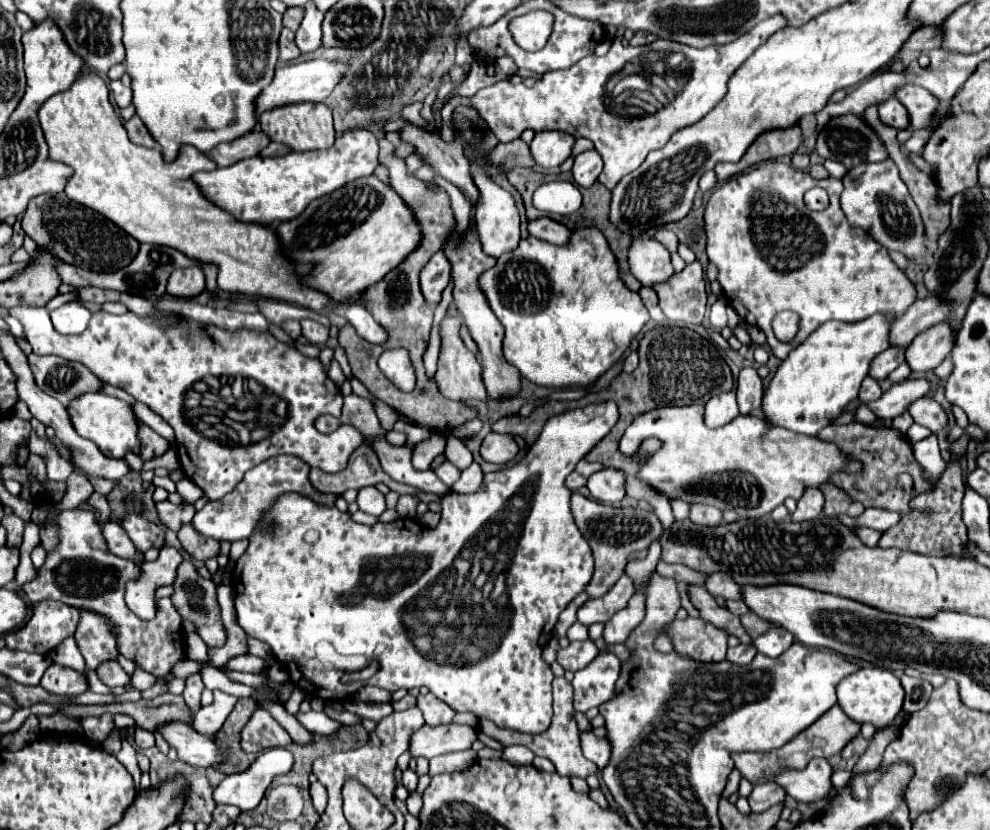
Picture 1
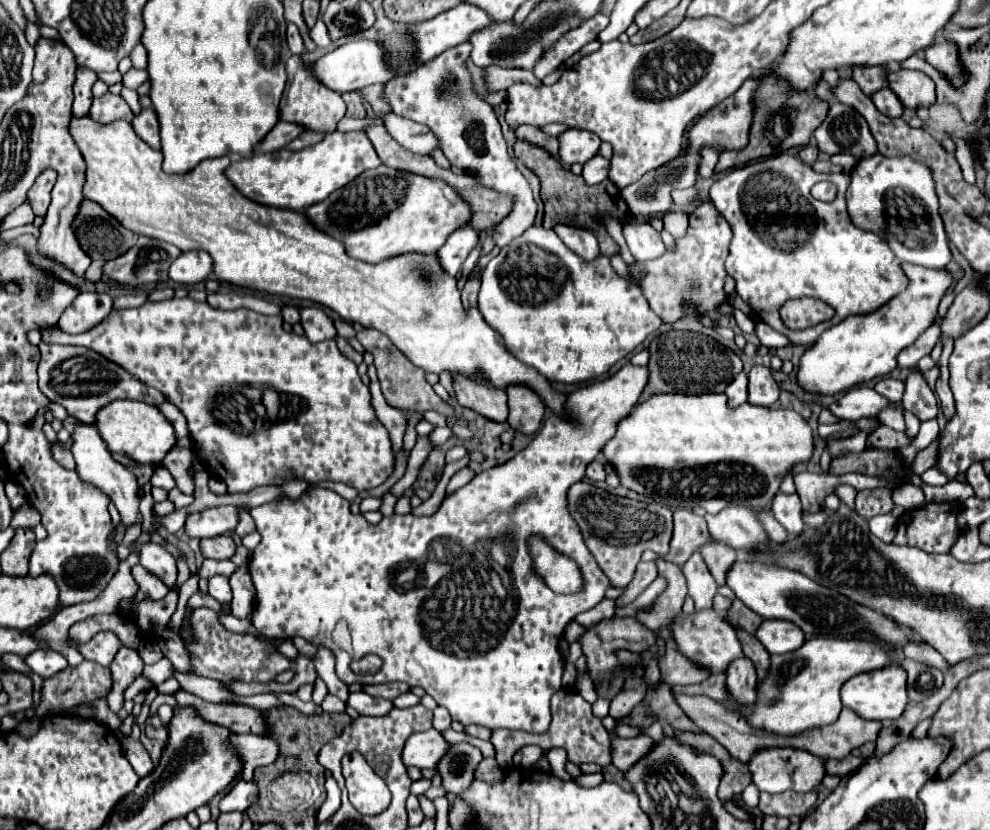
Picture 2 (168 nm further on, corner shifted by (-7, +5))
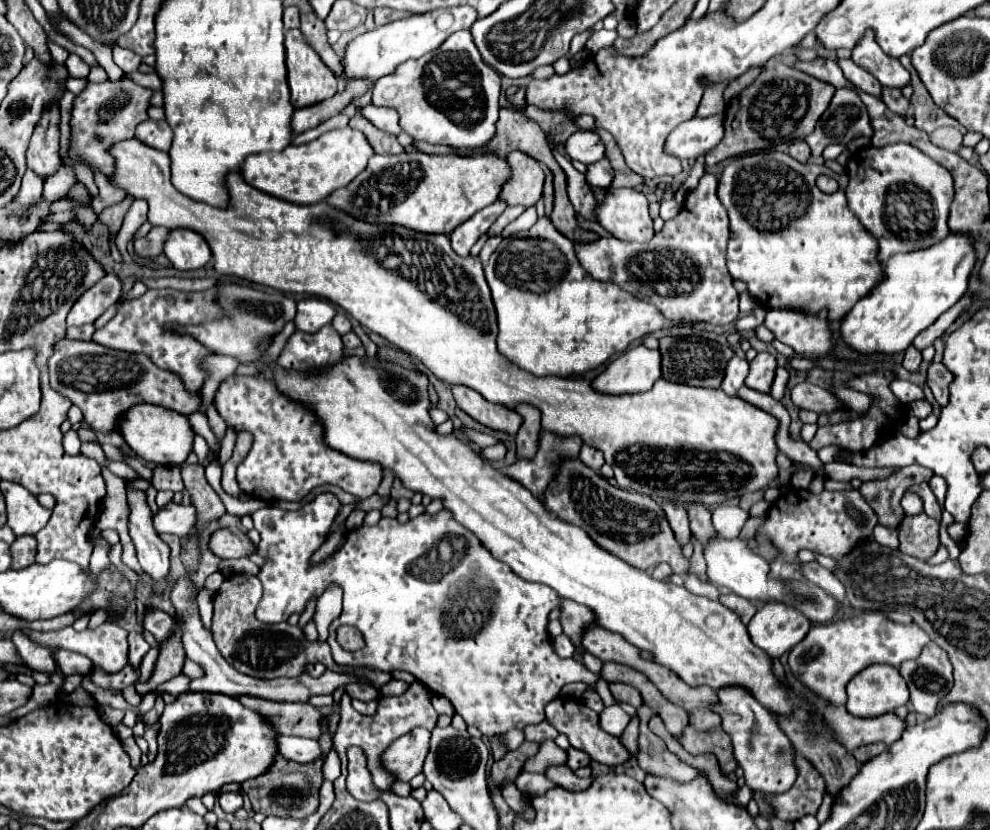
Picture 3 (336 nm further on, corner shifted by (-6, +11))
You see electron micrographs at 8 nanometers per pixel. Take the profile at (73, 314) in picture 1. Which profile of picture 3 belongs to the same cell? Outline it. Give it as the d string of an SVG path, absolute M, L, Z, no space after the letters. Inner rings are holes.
M107 273L101 281L97 281L89 291L85 291L73 309L67 315L67 325L85 325L95 323L111 305L117 303L121 295L121 281L117 273Z

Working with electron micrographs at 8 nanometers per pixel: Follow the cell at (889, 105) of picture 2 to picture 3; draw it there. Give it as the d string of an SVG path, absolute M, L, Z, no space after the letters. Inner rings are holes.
M839 59L837 65L841 67L845 79L855 85L857 89L879 97L881 95L881 83L877 83L877 79L873 79L873 75L869 75L865 69L861 69L859 65L855 65L851 59Z

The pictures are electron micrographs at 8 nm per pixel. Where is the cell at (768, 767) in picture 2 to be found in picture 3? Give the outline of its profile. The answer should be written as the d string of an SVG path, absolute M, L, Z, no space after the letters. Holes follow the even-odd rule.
M727 687L725 691L717 691L719 703L709 709L715 711L723 719L723 731L731 737L733 757L745 773L745 783L753 791L765 793L785 793L795 783L795 755L781 755L781 747L789 747L791 741L777 725L777 719L769 711L765 711L751 695L745 695L739 687Z

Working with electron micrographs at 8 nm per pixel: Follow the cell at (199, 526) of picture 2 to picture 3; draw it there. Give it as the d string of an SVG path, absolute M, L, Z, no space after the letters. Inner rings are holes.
M169 503L153 515L153 527L159 535L171 533L177 537L185 537L189 535L189 531L193 531L193 507Z

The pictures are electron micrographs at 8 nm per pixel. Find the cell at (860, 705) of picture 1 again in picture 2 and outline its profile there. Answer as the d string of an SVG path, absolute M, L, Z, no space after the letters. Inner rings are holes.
M888 665L882 669L874 669L874 673L854 675L850 681L842 685L842 703L858 713L862 719L898 719L908 703L906 695L906 671L900 665Z

